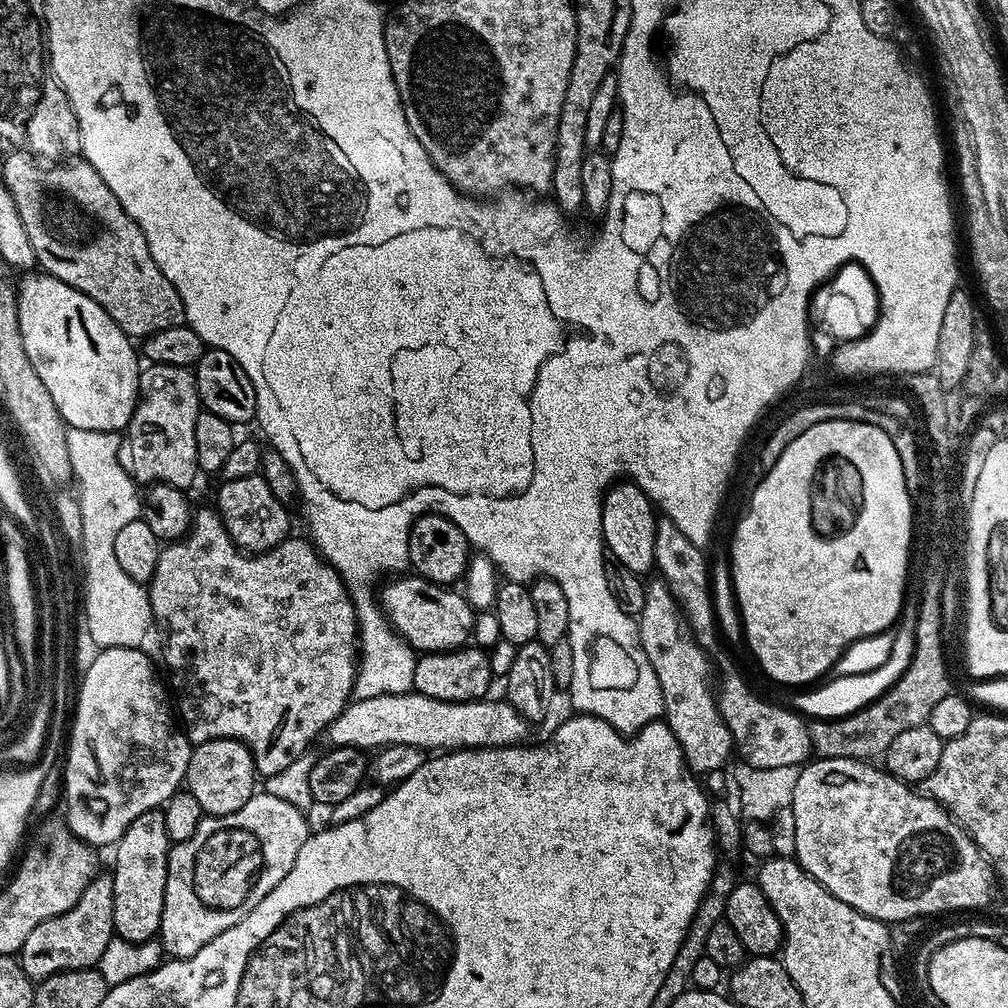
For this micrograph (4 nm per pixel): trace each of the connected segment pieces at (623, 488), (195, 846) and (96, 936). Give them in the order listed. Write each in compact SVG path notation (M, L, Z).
M617 482L604 494L602 506L602 530L604 531L604 546L607 551L622 562L630 570L647 574L653 571L656 559L654 558L654 538L656 537L657 509L648 495L631 482Z
M260 790L248 799L242 810L234 810L234 814L225 816L205 815L190 838L173 843L168 853L162 922L158 933L163 951L172 958L193 956L202 950L202 946L218 938L222 930L230 930L230 926L242 922L242 918L246 918L246 914L250 914L250 910L254 910L254 906L258 906L258 902L262 902L262 898L286 878L294 858L298 858L298 850L302 850L310 835L304 816L305 813L290 806L290 802L282 802L282 798L274 798Z
M97 874L74 907L30 930L30 938L26 938L18 953L22 970L33 982L39 982L59 972L96 968L106 946L114 938L113 918L114 886L111 875Z

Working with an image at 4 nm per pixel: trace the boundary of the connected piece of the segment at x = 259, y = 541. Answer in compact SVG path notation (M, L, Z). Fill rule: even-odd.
M257 474L244 478L224 480L216 492L214 507L220 513L220 521L230 534L230 538L241 552L255 554L269 552L274 546L289 539L288 511L289 509L266 486L264 477Z

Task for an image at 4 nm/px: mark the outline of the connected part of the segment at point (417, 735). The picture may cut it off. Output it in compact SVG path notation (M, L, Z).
M413 690L394 694L393 696L375 696L366 700L356 700L349 703L340 716L326 729L329 745L338 748L358 748L361 750L379 750L387 748L389 744L401 744L402 746L414 746L421 750L459 750L462 748L507 748L519 745L528 736L530 724L523 719L503 699L471 700L468 704L451 704L434 698L421 696Z

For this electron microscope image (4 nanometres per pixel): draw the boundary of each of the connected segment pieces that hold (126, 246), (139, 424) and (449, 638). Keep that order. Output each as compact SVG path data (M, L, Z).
M23 151L12 152L5 158L2 182L10 190L18 214L22 214L22 226L26 226L26 238L30 238L30 246L34 246L37 265L47 275L66 282L66 286L74 290L85 292L98 302L98 306L102 306L102 310L106 310L106 314L110 314L130 338L143 338L158 330L166 330L171 324L185 323L178 290L174 290L170 278L158 270L158 262L154 262L148 249L146 234L142 234L138 222L126 214L122 202L114 198L98 170L83 158L52 162L49 168L43 168L38 161L32 160L36 158L31 151Z
M148 364L140 373L140 398L122 433L120 461L133 480L140 486L157 482L181 490L198 477L194 450L194 422L202 410L196 389L196 374L192 368Z
M419 574L408 575L389 579L392 581L378 592L378 603L394 631L420 654L465 647L474 632L474 609L467 595L456 593L455 587L435 584Z

